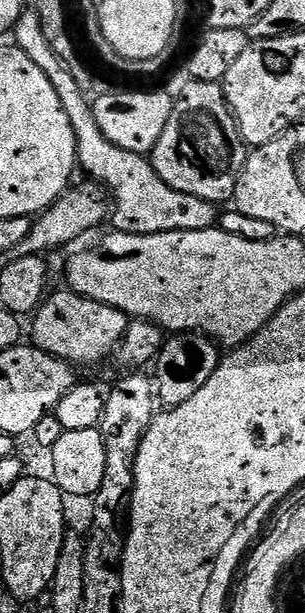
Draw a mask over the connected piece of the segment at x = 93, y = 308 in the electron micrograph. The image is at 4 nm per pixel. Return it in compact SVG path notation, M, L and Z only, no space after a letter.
M59 290L47 295L38 311L33 313L33 320L33 347L75 366L98 364L109 352L111 355L122 341L128 323L126 313L107 304L78 296L69 290Z

